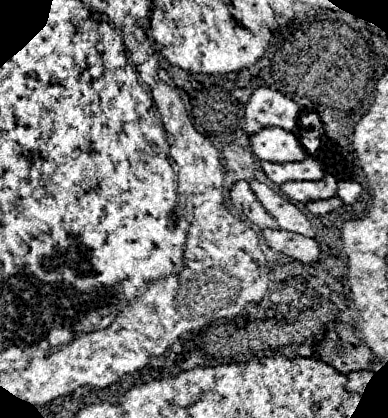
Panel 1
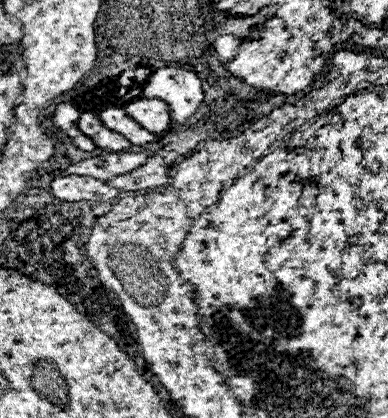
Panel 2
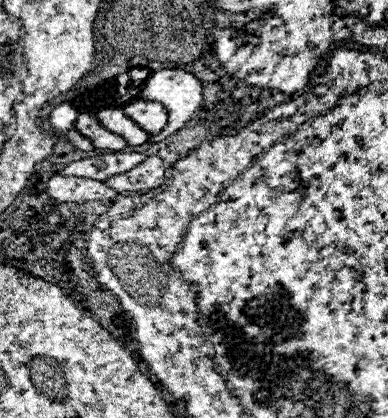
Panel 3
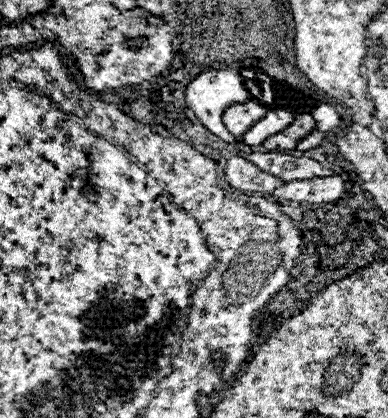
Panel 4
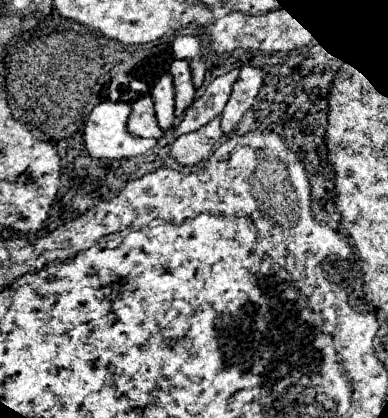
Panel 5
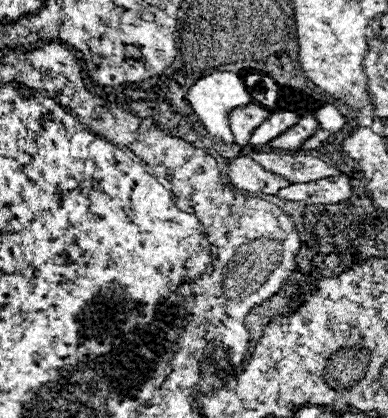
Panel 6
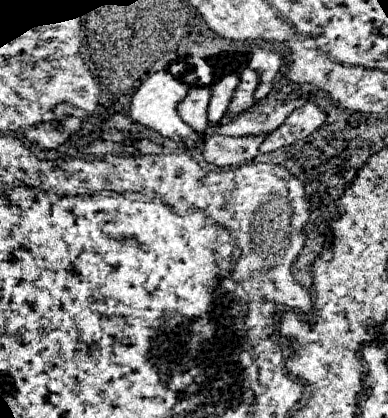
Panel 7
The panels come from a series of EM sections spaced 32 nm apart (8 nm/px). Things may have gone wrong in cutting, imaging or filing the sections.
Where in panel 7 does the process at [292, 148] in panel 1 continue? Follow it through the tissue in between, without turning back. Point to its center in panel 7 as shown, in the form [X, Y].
[192, 109]

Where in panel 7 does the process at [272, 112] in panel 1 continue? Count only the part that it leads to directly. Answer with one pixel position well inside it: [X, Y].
[154, 104]

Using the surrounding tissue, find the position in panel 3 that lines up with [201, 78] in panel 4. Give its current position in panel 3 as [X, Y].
[186, 78]

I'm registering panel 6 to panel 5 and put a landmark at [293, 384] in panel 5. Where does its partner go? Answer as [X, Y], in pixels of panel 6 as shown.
[96, 385]

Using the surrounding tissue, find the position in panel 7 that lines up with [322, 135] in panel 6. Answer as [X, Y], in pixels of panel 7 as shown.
[265, 79]

